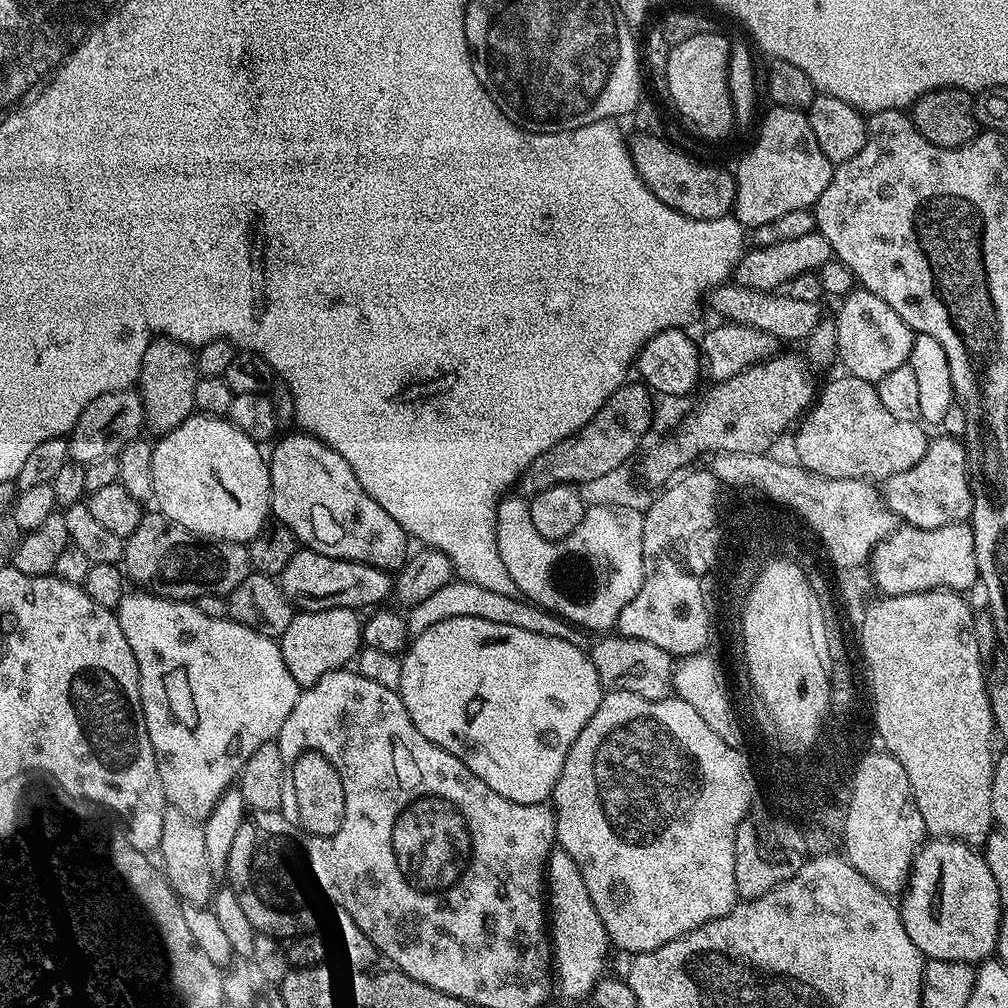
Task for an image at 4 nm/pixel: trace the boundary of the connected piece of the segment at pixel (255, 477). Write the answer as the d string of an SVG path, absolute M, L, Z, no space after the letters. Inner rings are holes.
M203 414L189 416L174 430L163 433L154 444L154 500L160 503L159 511L201 538L232 540L235 544L252 540L269 523L272 511L268 460L260 452L263 452L261 445L242 434L231 420Z

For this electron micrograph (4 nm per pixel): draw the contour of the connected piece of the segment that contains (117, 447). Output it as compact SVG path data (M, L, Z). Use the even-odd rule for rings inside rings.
M132 388L114 390L110 394L102 394L94 398L82 410L78 422L68 433L68 459L73 464L85 466L98 462L101 458L117 456L130 442L141 439L145 431L144 407L139 391Z

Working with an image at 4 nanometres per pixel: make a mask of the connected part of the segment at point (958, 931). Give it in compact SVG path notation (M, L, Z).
M929 839L912 859L912 871L908 873L908 883L899 897L898 907L902 926L906 926L906 934L910 934L910 942L914 942L928 960L966 962L976 966L996 951L1002 915L998 885L983 855L971 844L963 844L961 840Z

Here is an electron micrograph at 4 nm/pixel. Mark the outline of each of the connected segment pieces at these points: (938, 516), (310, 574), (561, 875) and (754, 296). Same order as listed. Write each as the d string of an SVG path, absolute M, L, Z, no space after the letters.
M940 436L929 443L926 454L910 470L883 481L882 495L897 521L913 528L937 528L963 524L972 514L972 486L968 475L968 454L963 443L952 436Z
M301 547L294 554L294 558L286 562L286 570L280 572L278 583L289 602L305 612L331 608L372 610L383 605L380 603L394 592L393 577L385 569L375 568L357 560L330 558L306 547Z
M553 850L548 856L546 908L550 913L550 947L559 995L561 992L568 1000L587 1001L594 986L605 975L610 941L574 858L563 850Z
M725 282L720 287L712 289L711 300L712 308L721 316L719 318L721 321L757 328L765 331L766 334L773 335L779 342L807 340L814 330L814 326L818 326L818 322L822 318L819 308L821 305L815 300L796 300L791 294L759 292L753 288L743 288L735 282Z

